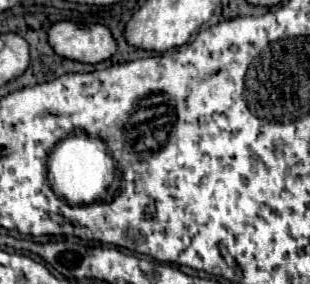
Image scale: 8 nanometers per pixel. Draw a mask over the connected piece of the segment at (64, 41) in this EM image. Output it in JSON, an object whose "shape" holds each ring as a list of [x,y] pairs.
{"shape":[[[57,22],[49,28],[47,40],[59,56],[85,64],[103,62],[117,50],[111,32],[101,24],[81,28],[73,22]]]}

